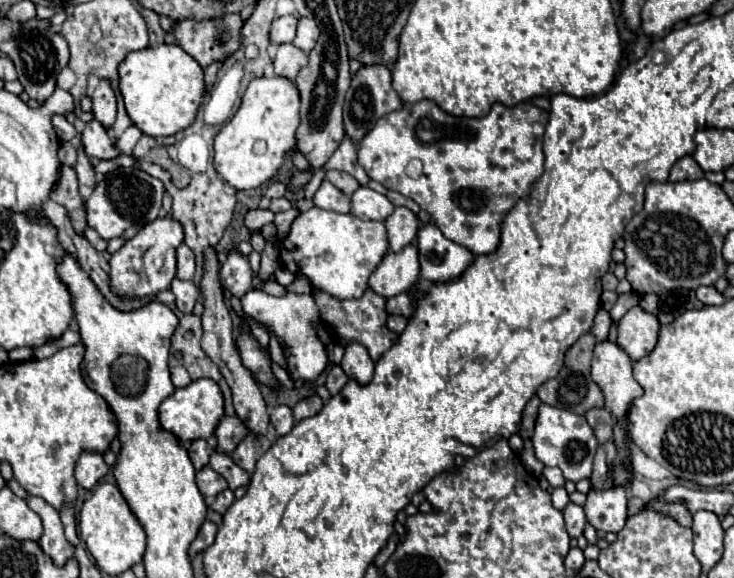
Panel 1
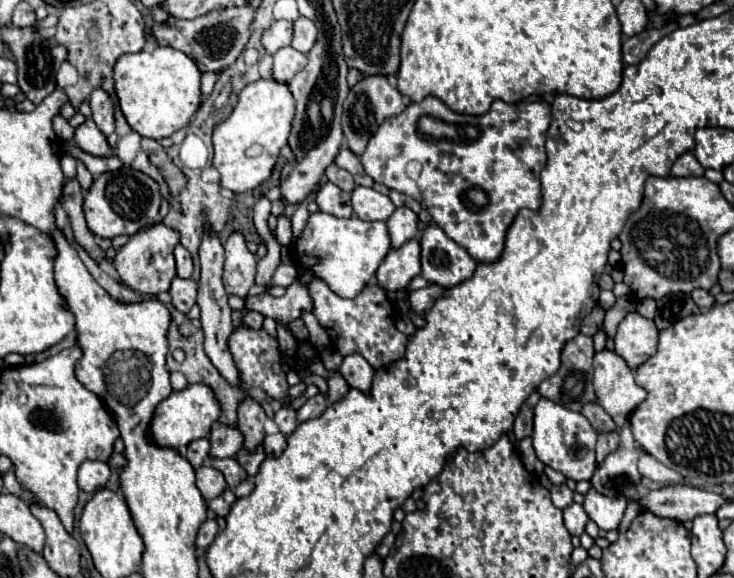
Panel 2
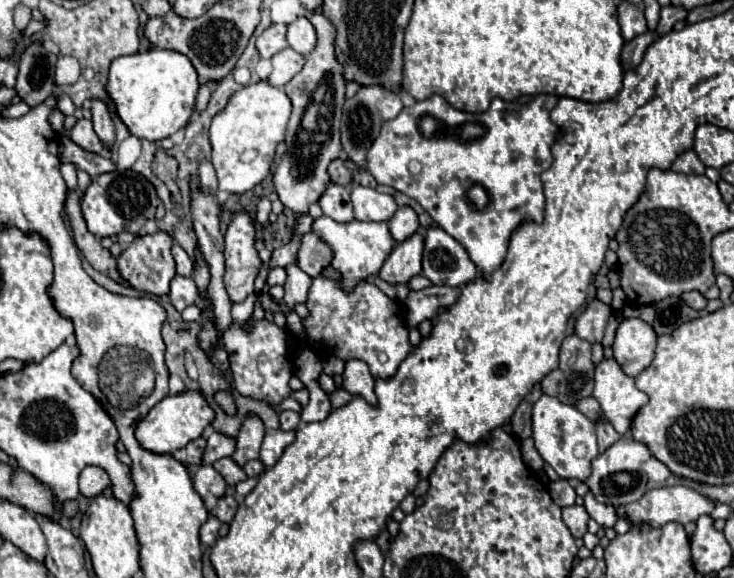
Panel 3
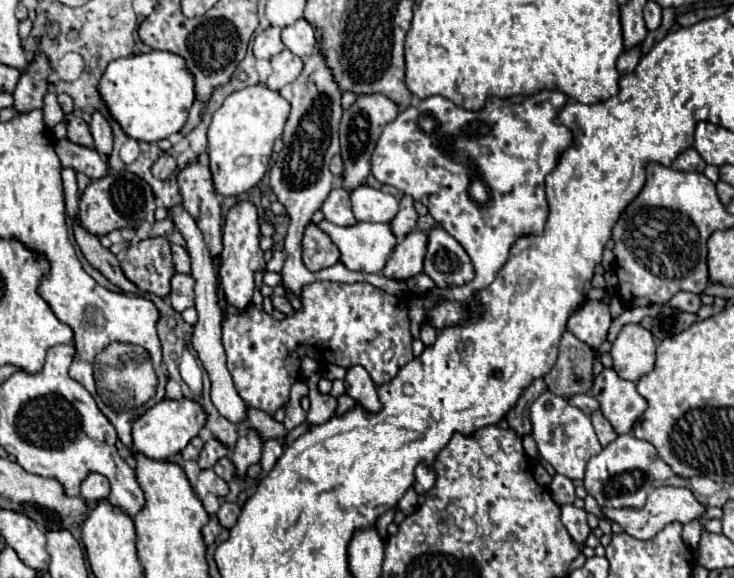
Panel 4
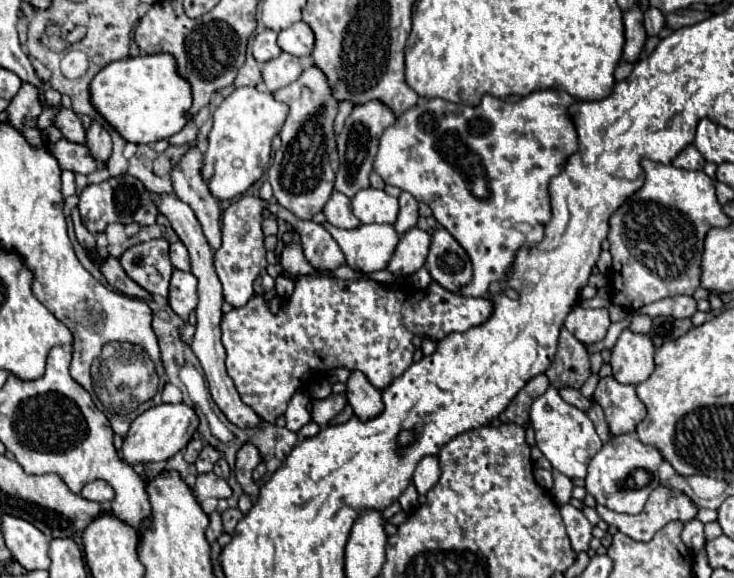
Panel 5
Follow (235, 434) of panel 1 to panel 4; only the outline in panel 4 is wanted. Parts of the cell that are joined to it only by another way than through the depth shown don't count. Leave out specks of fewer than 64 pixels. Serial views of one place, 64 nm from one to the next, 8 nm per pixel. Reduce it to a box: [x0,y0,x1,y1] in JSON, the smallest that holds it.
[198,440,228,470]

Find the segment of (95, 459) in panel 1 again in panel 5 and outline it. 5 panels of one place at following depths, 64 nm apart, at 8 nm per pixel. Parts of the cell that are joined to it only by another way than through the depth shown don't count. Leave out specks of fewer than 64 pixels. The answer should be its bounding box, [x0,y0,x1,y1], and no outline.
[82,480,114,502]

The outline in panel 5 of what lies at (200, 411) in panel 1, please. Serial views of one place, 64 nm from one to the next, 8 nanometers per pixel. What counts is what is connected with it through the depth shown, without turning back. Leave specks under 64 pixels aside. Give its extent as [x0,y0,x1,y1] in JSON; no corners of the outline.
[120,404,198,466]

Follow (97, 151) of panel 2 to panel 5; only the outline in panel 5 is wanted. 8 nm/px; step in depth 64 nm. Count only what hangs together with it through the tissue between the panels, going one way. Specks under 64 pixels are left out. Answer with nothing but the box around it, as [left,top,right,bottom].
[52,106,86,144]

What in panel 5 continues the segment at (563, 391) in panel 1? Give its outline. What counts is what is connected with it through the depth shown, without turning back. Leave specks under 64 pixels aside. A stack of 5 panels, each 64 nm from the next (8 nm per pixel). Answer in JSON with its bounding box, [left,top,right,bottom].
[546,326,590,388]

